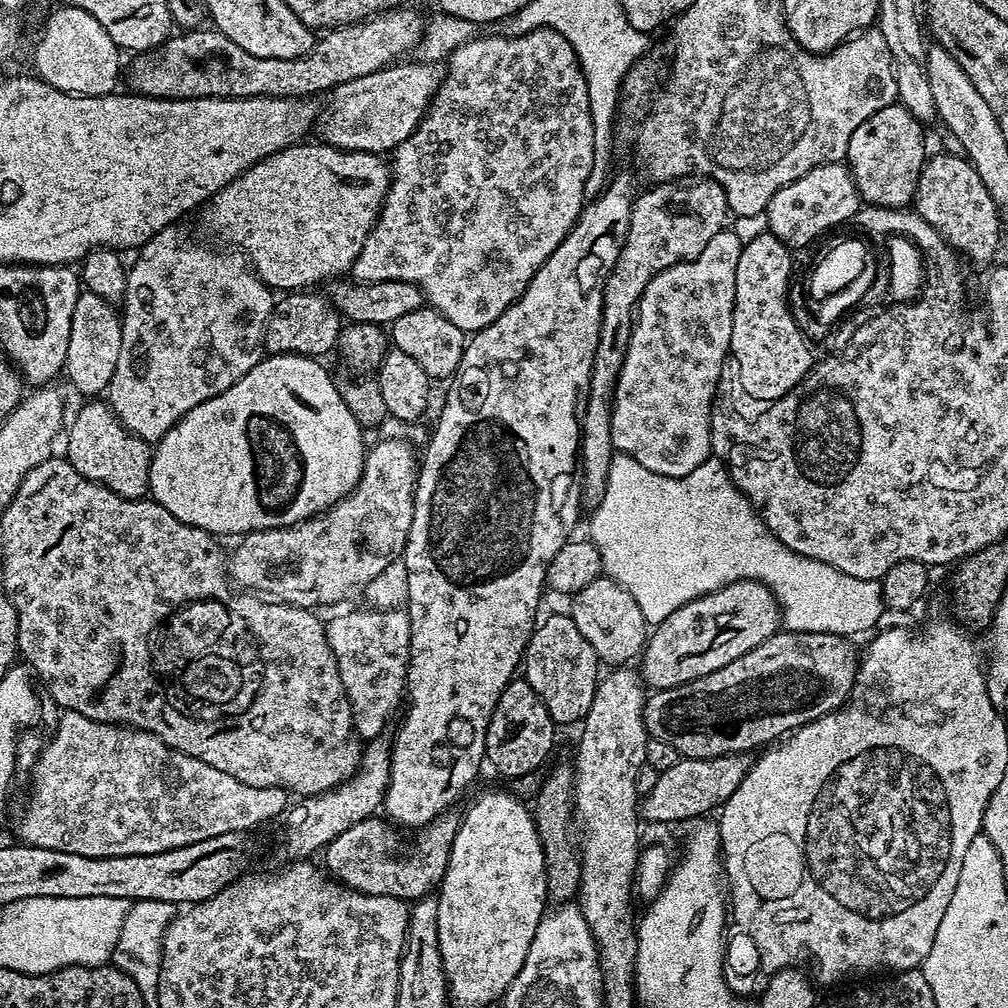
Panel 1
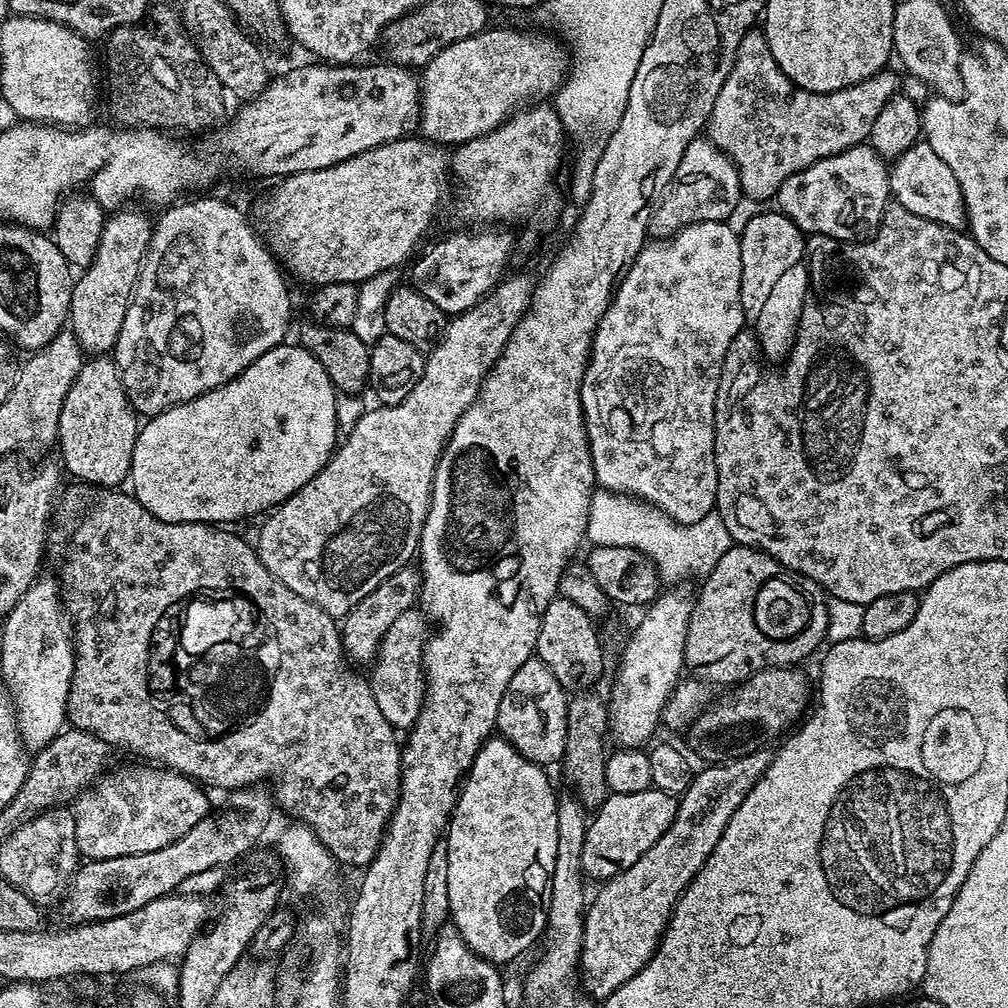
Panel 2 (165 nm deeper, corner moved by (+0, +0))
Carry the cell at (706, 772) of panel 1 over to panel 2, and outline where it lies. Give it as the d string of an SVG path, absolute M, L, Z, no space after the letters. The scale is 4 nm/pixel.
M656 787L636 794L608 795L591 813L592 821L588 829L582 832L584 841L580 866L585 877L601 876L600 880L605 882L619 874L621 869L634 865L674 821L677 803L675 795L664 793Z

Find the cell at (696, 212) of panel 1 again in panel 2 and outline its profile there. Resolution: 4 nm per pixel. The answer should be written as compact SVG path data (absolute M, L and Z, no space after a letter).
M697 138L690 141L682 154L680 166L684 170L696 168L696 172L690 173L685 180L677 179L652 209L648 231L653 237L671 237L681 228L703 220L727 221L734 206L738 206L742 199L739 170L736 169L734 161L713 140Z

